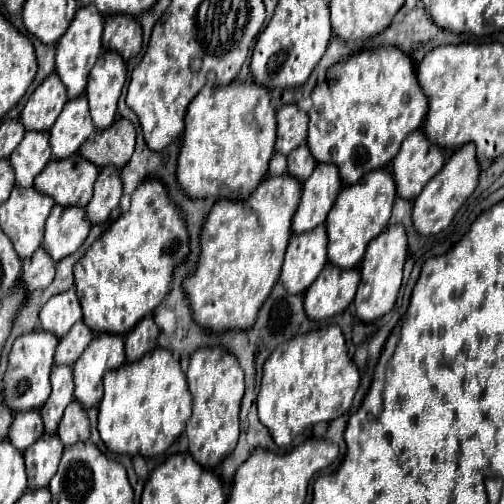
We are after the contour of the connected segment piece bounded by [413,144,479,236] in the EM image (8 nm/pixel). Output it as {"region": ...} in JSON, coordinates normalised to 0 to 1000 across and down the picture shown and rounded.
{"region":[[[927,286],[891,310],[879,337],[863,345],[863,353],[855,353],[855,361],[839,373],[839,381],[823,397],[823,413],[819,413],[823,456],[839,468],[871,464],[875,456],[883,456],[895,444],[907,417],[919,409],[919,401],[942,381],[946,361],[950,361],[950,321],[942,306],[942,290]]]}

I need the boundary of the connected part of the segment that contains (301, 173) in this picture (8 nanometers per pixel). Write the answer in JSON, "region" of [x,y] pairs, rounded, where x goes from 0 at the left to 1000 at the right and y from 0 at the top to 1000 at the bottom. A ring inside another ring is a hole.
{"region":[[[597,286],[593,294],[585,294],[573,310],[569,310],[569,341],[577,345],[577,349],[585,349],[585,353],[593,353],[597,361],[605,361],[613,349],[617,349],[617,341],[625,337],[625,329],[629,329],[629,317],[621,313],[621,306],[613,302],[613,294],[605,290],[605,286]]]}

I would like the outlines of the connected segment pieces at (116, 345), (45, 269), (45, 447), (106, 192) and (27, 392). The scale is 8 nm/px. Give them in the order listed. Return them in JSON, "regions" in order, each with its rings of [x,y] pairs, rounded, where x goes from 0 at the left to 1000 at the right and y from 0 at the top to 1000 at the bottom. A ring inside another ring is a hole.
{"regions":[[[[192,663],[145,726],[149,794],[169,810],[196,802],[204,786],[204,742],[248,718],[244,667]]],[[[89,492],[69,496],[69,504],[54,516],[46,516],[46,560],[54,560],[54,571],[85,575],[101,563],[109,548],[109,520],[93,504]]],[[[85,861],[69,881],[50,893],[50,925],[58,968],[89,968],[105,948],[125,901],[125,877],[113,861]]],[[[228,329],[200,333],[200,345],[188,361],[188,385],[181,401],[173,405],[169,421],[185,444],[208,440],[216,425],[236,413],[236,397],[244,389],[244,361],[240,361],[240,337]]],[[[89,655],[46,663],[26,679],[26,690],[18,698],[18,726],[6,754],[6,798],[14,802],[18,813],[42,817],[62,810],[81,810],[85,798],[93,798],[101,782],[97,742],[105,730],[105,702],[113,683],[117,683],[117,671]]]]}

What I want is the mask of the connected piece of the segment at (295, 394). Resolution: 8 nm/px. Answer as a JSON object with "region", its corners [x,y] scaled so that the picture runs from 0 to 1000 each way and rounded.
{"region":[[[673,647],[585,667],[542,694],[522,726],[522,754],[510,790],[514,833],[526,841],[550,885],[569,889],[613,845],[665,833],[685,821],[712,770],[712,730],[688,702]]]}

